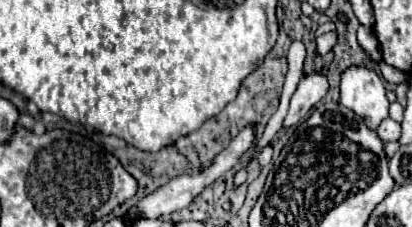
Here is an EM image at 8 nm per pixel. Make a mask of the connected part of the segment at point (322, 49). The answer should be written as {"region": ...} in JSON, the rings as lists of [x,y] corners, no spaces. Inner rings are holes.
{"region":[[[327,32],[317,38],[317,52],[327,54],[337,44],[337,32]]]}

